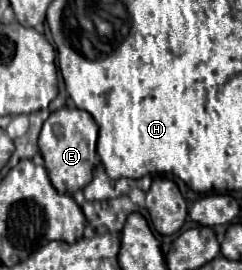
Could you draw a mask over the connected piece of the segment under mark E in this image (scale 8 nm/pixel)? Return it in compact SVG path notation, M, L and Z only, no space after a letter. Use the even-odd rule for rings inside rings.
M57 109L43 123L39 135L39 151L45 159L49 179L59 193L73 195L93 179L93 169L100 162L96 151L98 134L99 127L95 125L93 117L81 109Z

